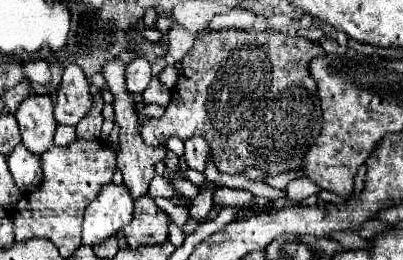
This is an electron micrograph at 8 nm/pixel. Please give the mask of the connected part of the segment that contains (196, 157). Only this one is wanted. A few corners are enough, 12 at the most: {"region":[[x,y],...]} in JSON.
{"region":[[203,137],[185,141],[185,161],[203,171],[209,145]]}

